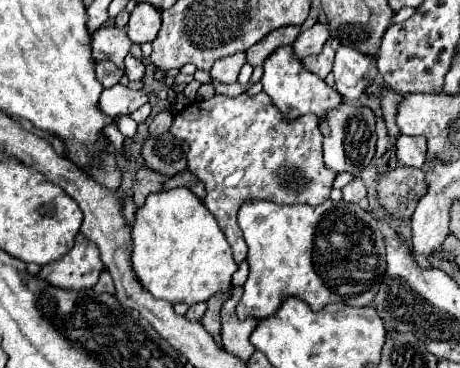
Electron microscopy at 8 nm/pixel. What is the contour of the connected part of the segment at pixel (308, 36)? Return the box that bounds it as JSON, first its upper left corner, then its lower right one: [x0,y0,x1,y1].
[294,23,330,59]

